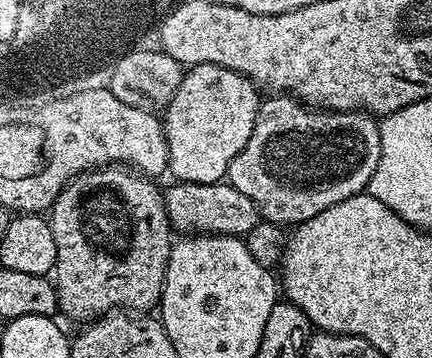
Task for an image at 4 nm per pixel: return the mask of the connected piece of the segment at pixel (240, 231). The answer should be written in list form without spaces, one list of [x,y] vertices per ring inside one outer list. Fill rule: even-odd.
[[[227,180],[211,184],[191,184],[190,182],[174,181],[173,186],[165,186],[165,211],[169,217],[170,227],[178,235],[192,236],[195,234],[231,234],[244,236],[255,228],[259,215],[255,204],[239,188],[235,188]]]

